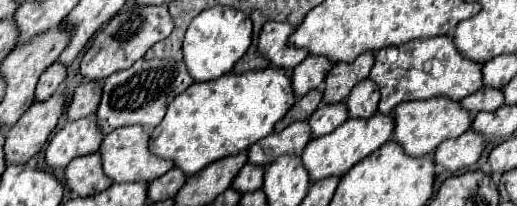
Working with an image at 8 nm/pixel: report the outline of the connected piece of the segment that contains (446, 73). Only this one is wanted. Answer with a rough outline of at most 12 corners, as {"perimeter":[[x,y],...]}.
{"perimeter":[[452,36],[400,44],[394,64],[378,50],[370,78],[378,110],[484,86],[482,64],[456,52]]}

